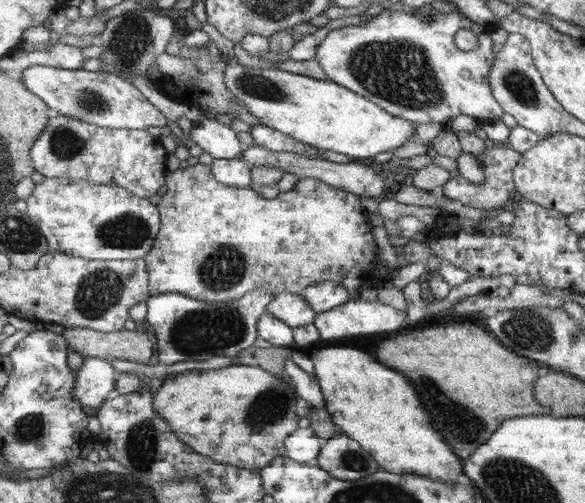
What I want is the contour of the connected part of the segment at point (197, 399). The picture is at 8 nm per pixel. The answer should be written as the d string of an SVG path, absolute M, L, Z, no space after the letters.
M232 364L210 371L190 370L171 375L155 391L153 401L160 417L196 452L222 464L262 471L270 467L276 457L288 455L286 442L298 429L298 398L291 380L276 377L266 369Z

